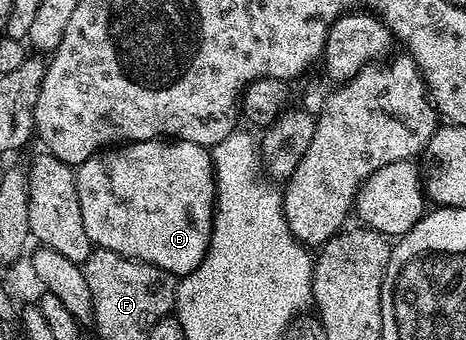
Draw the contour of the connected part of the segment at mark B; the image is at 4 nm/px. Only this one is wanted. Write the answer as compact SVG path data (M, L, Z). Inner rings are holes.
M176 140L117 144L90 156L87 161L76 167L75 173L79 200L83 208L83 228L87 228L87 236L93 241L94 247L121 254L124 258L133 259L134 262L146 262L152 266L158 266L174 276L190 274L201 263L209 247L209 236L213 231L213 211L217 201L217 178L213 174L213 156L206 147Z

